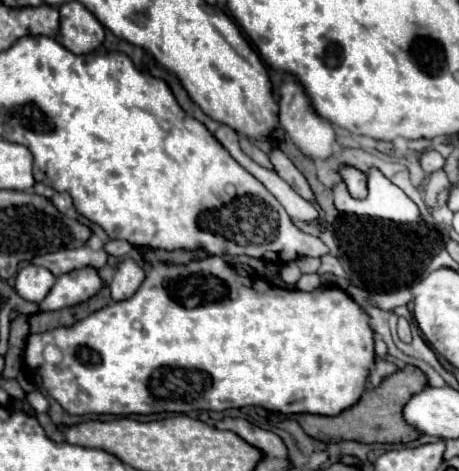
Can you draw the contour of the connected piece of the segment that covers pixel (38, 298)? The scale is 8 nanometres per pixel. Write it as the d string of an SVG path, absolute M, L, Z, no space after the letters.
M28 264L16 276L16 292L30 302L42 302L56 282L54 274L48 268Z

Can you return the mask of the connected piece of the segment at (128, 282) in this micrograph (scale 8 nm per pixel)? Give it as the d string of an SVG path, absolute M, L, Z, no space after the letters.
M124 260L120 264L120 268L114 274L114 280L110 284L110 292L114 300L128 300L128 296L134 296L136 288L144 282L144 270L132 262L132 260Z

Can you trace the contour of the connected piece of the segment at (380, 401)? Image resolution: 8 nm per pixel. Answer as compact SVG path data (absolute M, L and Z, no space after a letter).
M406 366L400 372L386 378L380 388L364 392L364 394L378 394L376 402L374 402L374 396L362 396L356 406L352 406L350 410L344 410L342 414L338 414L334 418L314 416L314 414L296 414L294 418L300 422L302 428L306 428L306 434L310 434L312 438L322 440L322 442L334 442L334 440L358 440L358 442L366 442L366 444L370 444L370 442L382 442L382 444L384 442L390 442L390 444L412 442L420 436L420 432L404 420L402 410L404 410L404 404L408 404L408 400L416 392L422 392L426 386L428 386L426 374L416 366Z

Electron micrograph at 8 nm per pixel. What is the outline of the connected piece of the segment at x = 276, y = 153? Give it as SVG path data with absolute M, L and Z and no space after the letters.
M272 148L272 152L270 152L270 162L272 162L276 174L278 174L282 180L286 180L286 182L294 188L294 192L298 192L306 202L316 204L316 196L314 196L312 188L308 186L304 174L288 160L288 156L286 156L282 150Z

